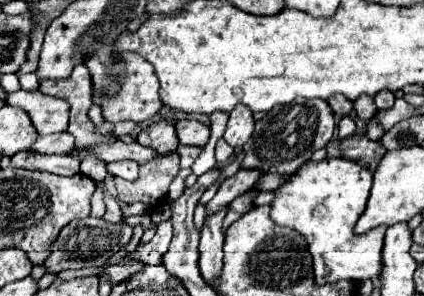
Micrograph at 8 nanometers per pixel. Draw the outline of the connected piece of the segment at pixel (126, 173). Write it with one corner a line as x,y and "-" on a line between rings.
115,161
115,163
109,163
107,167
113,175
123,179
137,179
137,173
139,173
139,163
135,161

